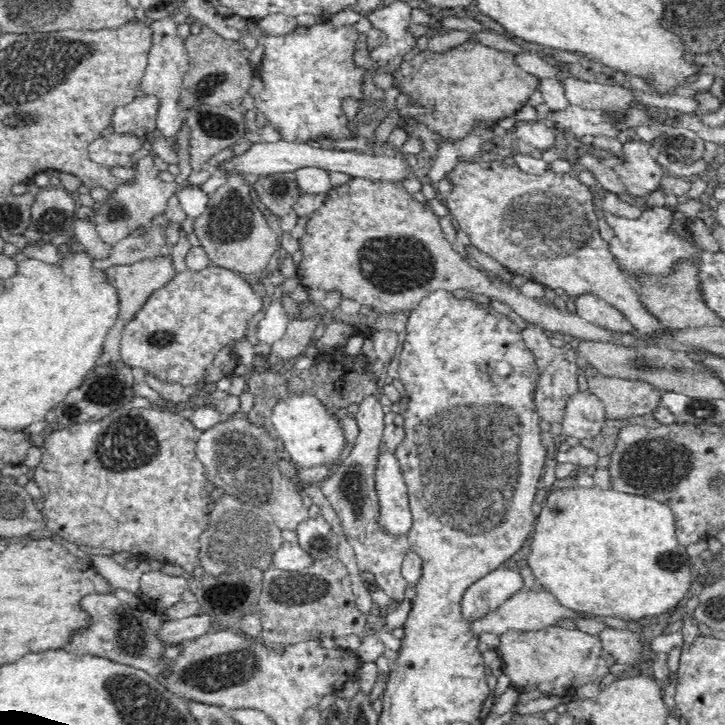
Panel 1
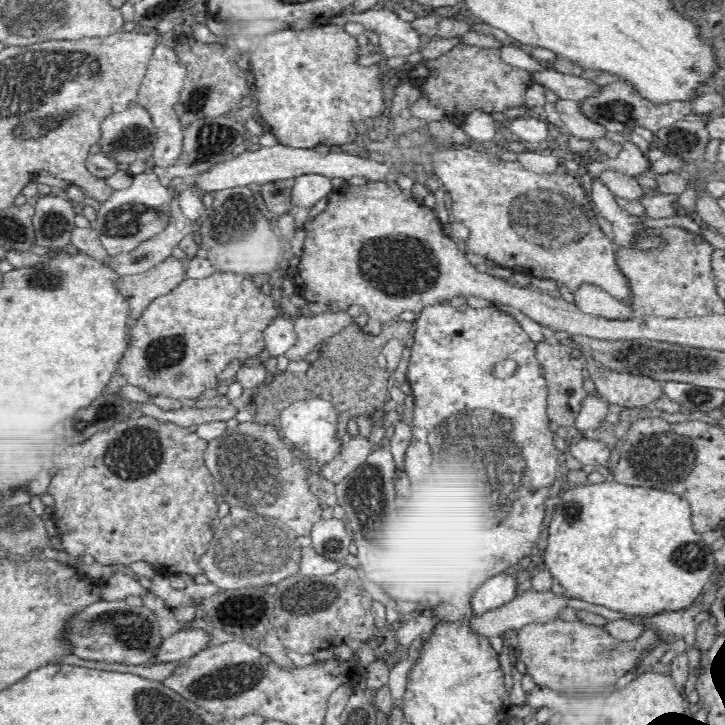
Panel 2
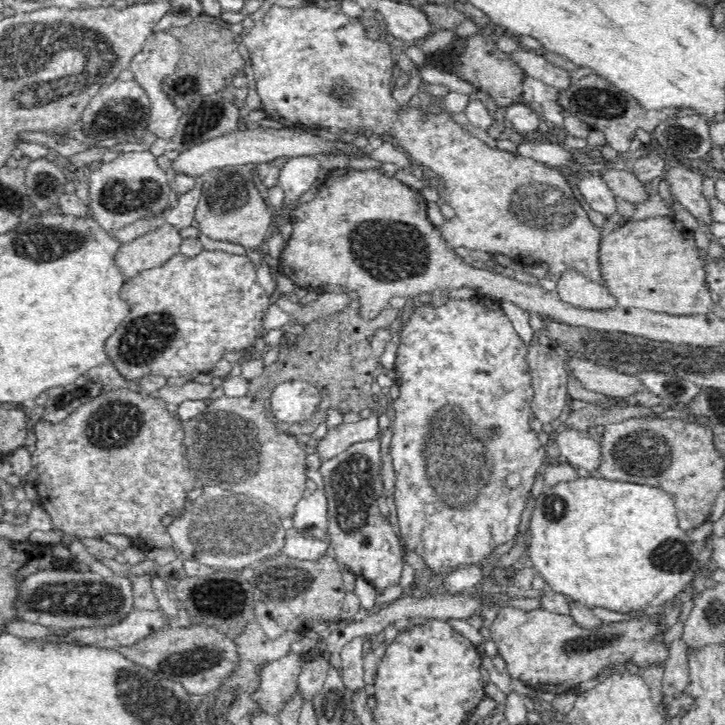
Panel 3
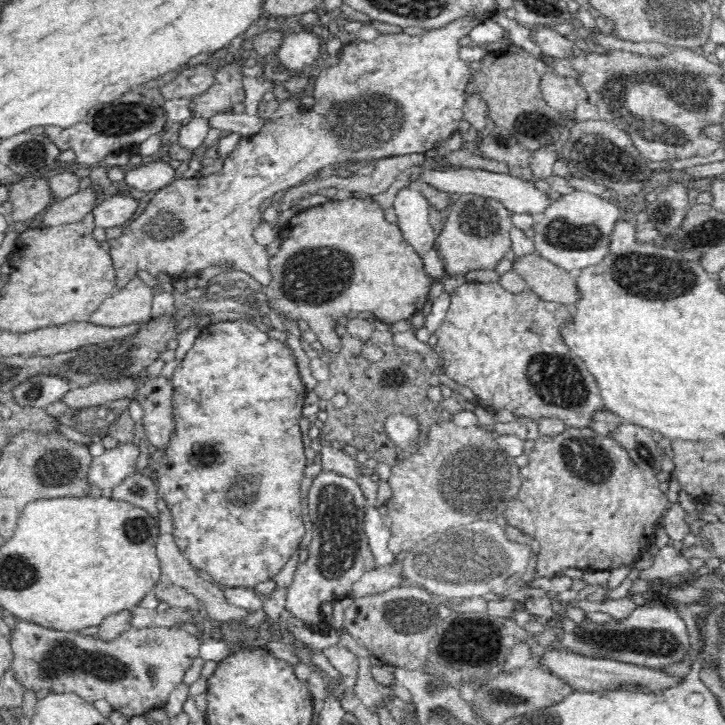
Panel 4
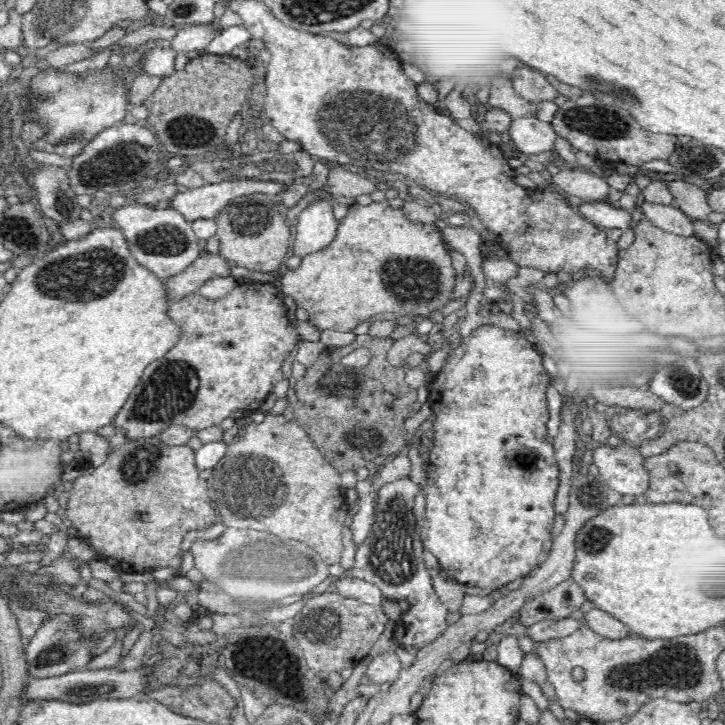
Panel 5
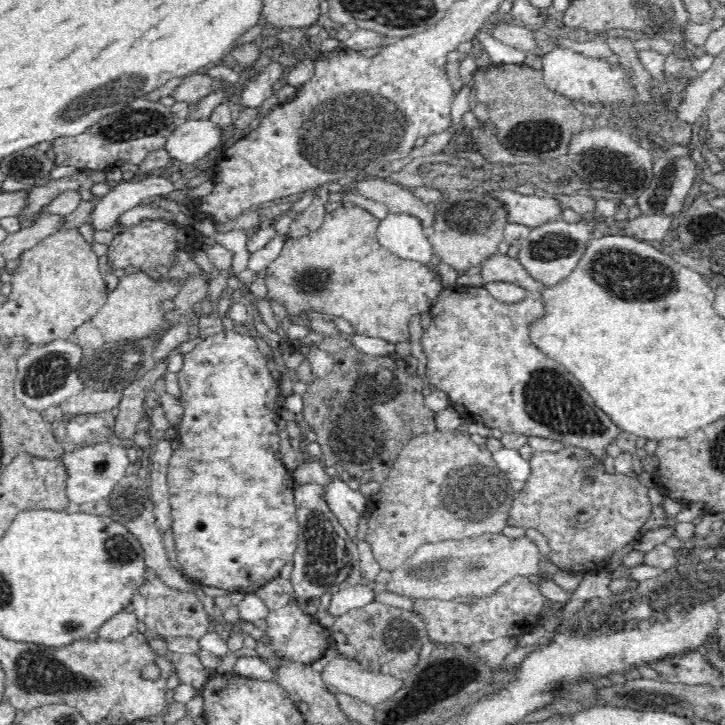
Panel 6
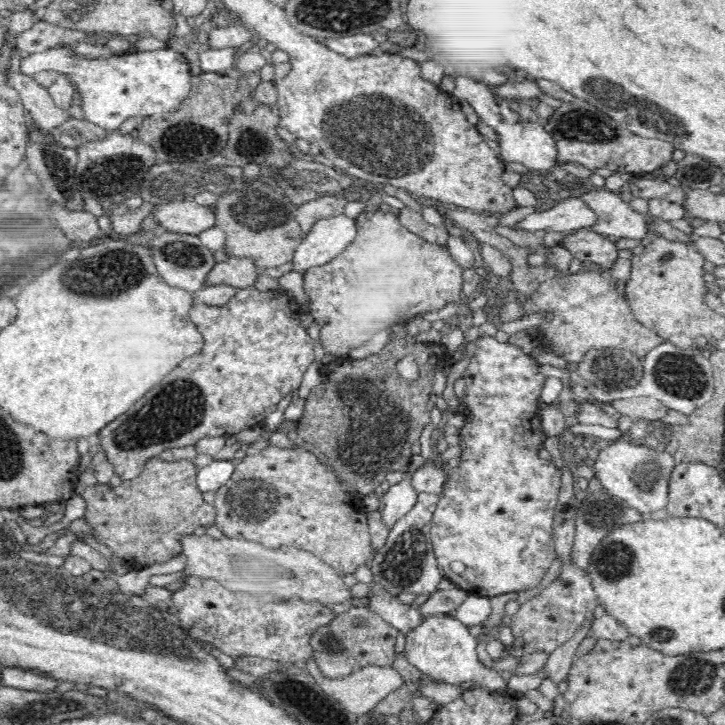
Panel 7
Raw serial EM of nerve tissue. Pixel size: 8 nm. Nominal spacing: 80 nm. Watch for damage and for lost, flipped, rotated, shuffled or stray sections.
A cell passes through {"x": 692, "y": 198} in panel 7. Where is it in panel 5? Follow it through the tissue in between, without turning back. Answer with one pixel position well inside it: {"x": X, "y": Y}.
{"x": 724, "y": 200}

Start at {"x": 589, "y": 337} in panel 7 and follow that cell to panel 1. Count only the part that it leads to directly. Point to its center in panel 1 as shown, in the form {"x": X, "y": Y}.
{"x": 591, "y": 307}

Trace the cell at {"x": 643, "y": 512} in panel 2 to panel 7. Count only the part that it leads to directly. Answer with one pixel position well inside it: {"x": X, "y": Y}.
{"x": 677, "y": 583}

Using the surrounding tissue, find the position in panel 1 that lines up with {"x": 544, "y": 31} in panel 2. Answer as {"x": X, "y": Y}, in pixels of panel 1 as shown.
{"x": 553, "y": 40}

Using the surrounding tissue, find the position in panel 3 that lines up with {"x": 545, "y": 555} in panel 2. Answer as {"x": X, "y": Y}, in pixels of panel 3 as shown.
{"x": 518, "y": 540}

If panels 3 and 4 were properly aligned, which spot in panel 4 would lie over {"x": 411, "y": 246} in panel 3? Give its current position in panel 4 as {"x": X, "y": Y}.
{"x": 299, "y": 266}

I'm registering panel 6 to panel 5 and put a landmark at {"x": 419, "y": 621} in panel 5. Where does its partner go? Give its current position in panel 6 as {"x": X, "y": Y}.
{"x": 305, "y": 621}

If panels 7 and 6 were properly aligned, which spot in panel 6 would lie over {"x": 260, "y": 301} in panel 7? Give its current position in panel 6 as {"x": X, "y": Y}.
{"x": 464, "y": 301}

